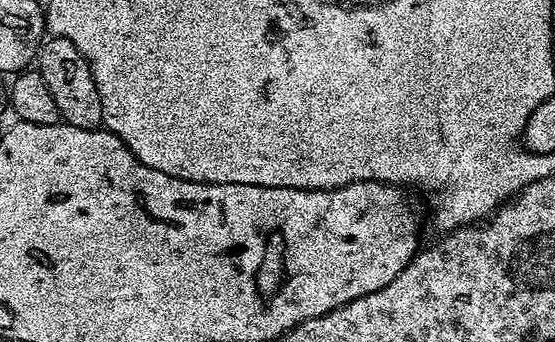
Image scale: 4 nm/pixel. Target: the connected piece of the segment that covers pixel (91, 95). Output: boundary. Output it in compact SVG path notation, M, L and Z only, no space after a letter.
M47 36L38 46L36 71L48 86L56 107L60 107L60 115L65 124L81 129L96 129L102 125L100 91L96 91L96 79L84 55L80 55L80 51L76 51L76 47L68 43L68 39Z

